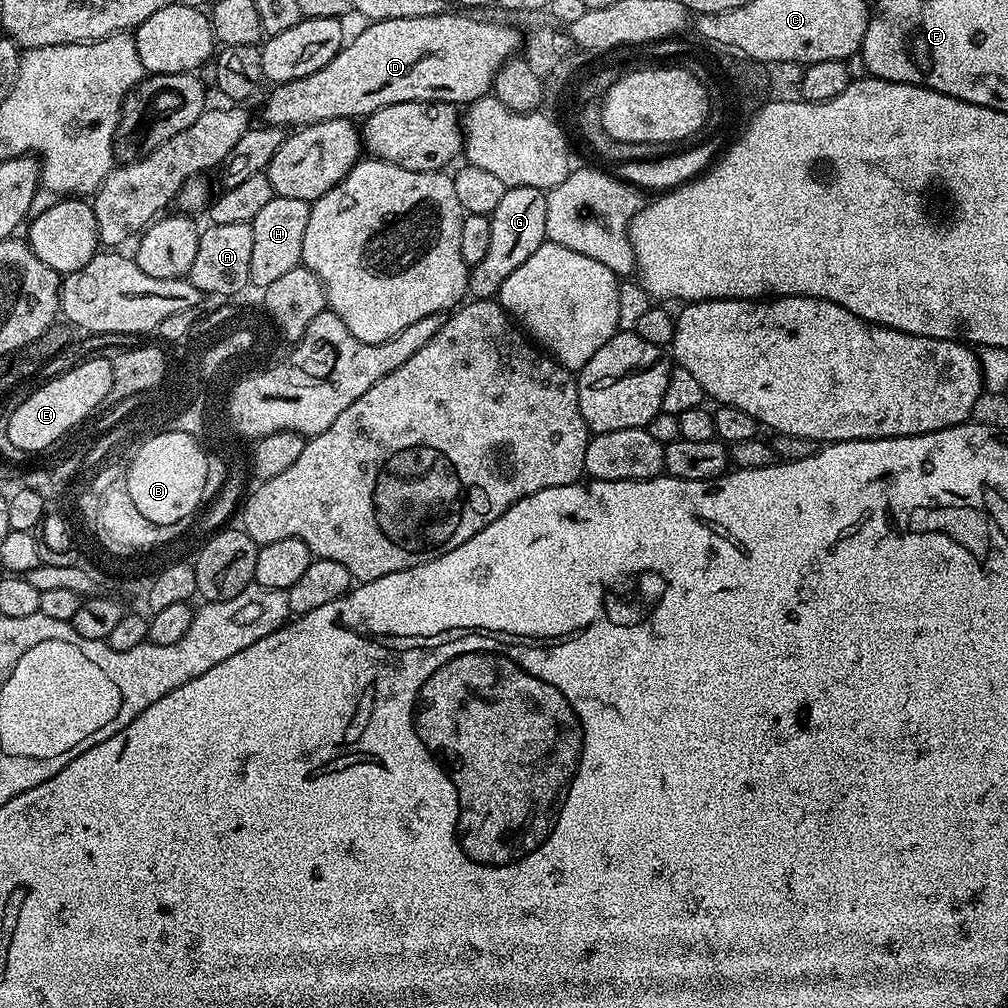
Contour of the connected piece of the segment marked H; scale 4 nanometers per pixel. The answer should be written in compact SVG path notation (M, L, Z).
M272 195L270 202L259 214L254 214L251 225L254 230L254 247L250 253L249 281L263 290L270 282L301 267L302 238L306 238L306 222L310 222L311 203L302 198L286 198Z

